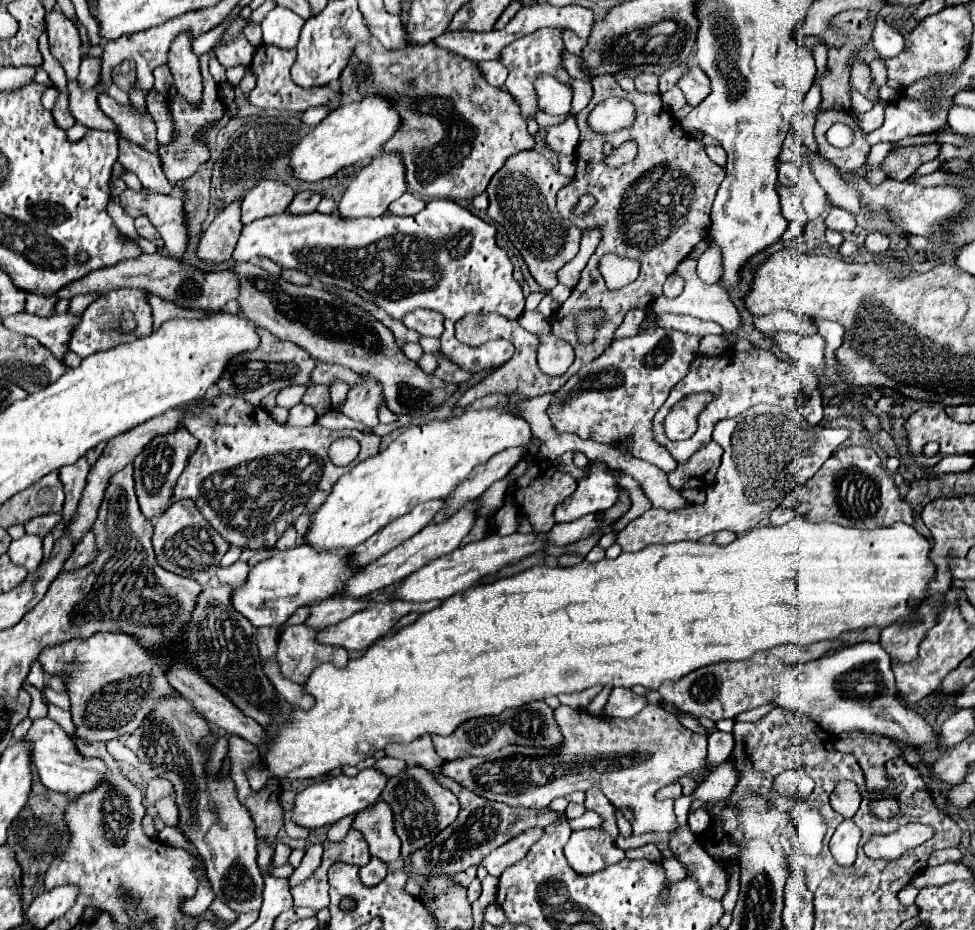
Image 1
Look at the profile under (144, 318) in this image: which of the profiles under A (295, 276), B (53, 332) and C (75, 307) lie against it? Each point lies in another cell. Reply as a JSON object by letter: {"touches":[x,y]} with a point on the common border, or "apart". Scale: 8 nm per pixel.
{"A":"apart","B":{"touches":[71,331]},"C":{"touches":[88,304]}}

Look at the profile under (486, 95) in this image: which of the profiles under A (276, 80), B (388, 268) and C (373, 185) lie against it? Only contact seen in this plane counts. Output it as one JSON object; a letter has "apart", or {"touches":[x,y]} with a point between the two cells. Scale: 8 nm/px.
{"A":{"touches":[341,94]},"B":{"touches":[442,197]},"C":{"touches":[402,162]}}

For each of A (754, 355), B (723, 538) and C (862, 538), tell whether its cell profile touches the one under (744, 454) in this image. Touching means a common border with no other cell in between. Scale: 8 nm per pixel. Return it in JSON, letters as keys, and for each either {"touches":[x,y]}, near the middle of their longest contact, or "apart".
{"A":{"touches":[735,415]},"B":{"touches":[727,530]},"C":{"touches":[661,544]}}

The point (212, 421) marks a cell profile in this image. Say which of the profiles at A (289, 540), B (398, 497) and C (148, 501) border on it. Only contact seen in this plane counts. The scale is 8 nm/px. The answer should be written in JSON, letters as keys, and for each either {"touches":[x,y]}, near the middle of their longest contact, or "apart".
{"A":{"touches":[282,533]},"B":{"touches":[340,477]},"C":{"touches":[187,461]}}

